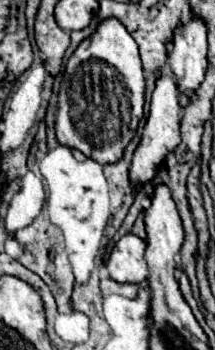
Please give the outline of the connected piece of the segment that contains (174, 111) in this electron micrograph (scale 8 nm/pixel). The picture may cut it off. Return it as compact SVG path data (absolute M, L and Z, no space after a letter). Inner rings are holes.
M162 73L156 79L156 87L152 93L152 101L150 101L150 115L146 119L144 131L142 131L142 141L134 151L134 159L132 159L132 167L130 167L130 181L132 185L142 185L146 181L152 181L158 165L164 161L164 157L174 151L180 143L180 91L176 87L176 79L172 73Z

